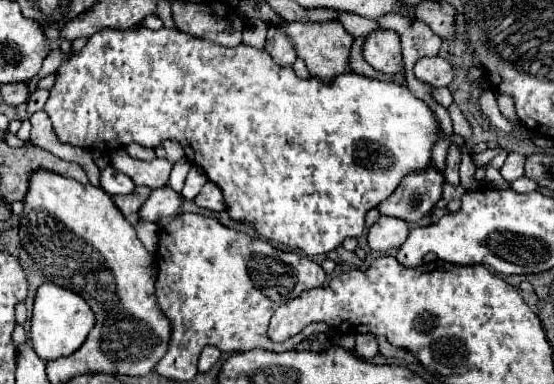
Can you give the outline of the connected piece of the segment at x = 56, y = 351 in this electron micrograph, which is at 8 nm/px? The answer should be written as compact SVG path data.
M44 283L38 289L36 299L34 299L30 337L32 337L34 351L38 353L40 359L52 361L52 359L72 355L74 351L80 349L80 345L84 343L92 327L94 327L94 313L80 295L64 287L58 287L54 283Z

